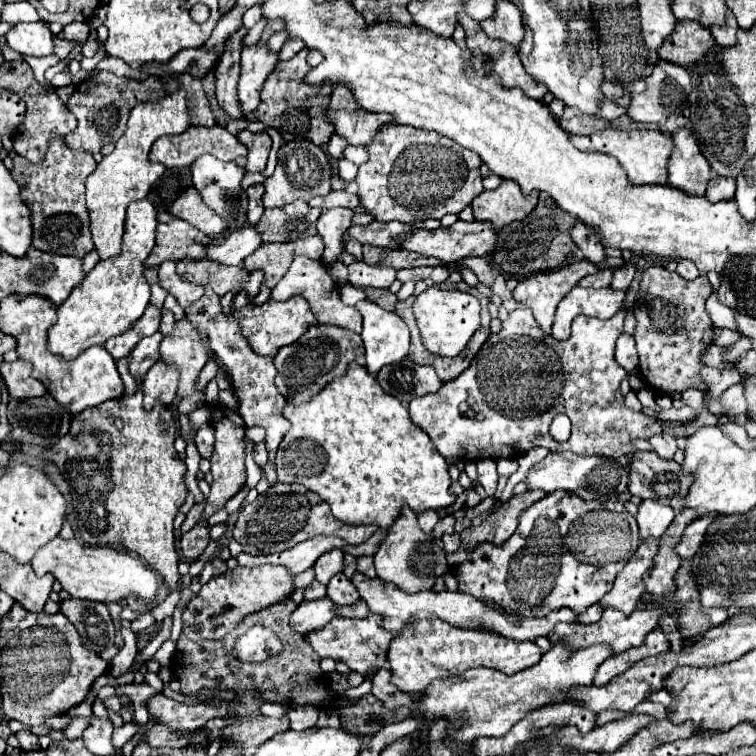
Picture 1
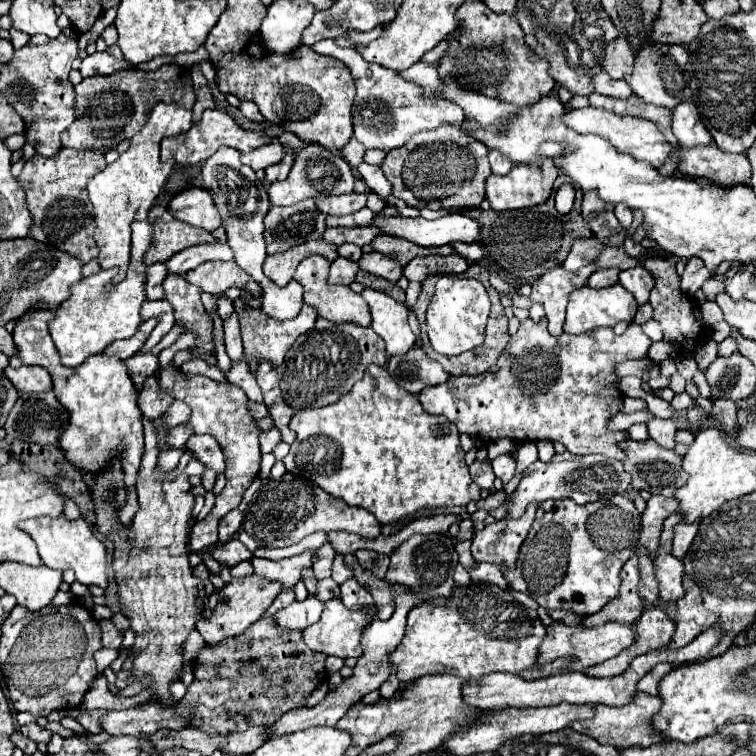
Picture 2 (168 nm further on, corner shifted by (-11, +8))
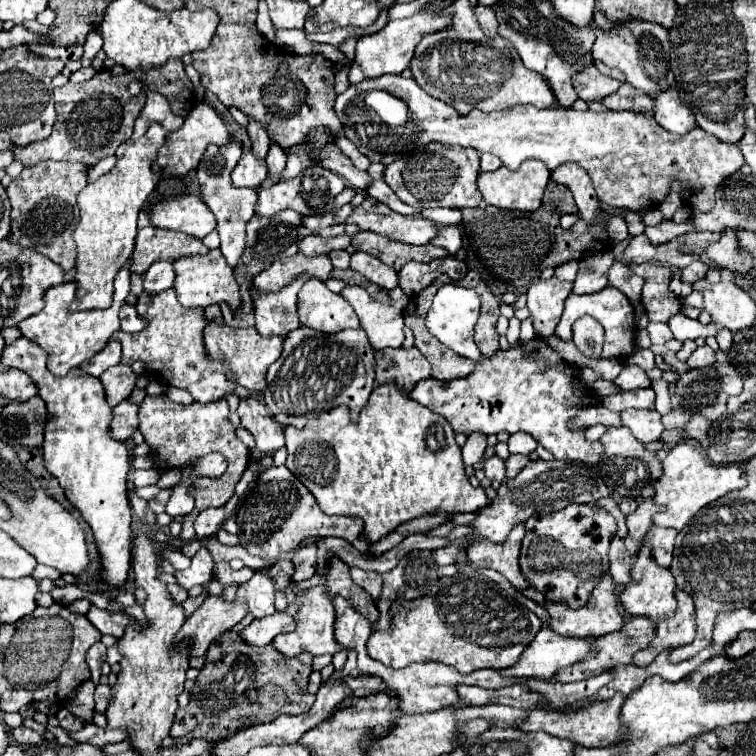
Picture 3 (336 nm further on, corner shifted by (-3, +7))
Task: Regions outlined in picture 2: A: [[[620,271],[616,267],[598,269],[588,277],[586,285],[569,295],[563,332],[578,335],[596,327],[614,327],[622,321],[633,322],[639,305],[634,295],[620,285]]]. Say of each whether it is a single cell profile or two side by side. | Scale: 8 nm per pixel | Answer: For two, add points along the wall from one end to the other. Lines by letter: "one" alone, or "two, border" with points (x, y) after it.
A: two, border (619, 282), (601, 288), (586, 285)

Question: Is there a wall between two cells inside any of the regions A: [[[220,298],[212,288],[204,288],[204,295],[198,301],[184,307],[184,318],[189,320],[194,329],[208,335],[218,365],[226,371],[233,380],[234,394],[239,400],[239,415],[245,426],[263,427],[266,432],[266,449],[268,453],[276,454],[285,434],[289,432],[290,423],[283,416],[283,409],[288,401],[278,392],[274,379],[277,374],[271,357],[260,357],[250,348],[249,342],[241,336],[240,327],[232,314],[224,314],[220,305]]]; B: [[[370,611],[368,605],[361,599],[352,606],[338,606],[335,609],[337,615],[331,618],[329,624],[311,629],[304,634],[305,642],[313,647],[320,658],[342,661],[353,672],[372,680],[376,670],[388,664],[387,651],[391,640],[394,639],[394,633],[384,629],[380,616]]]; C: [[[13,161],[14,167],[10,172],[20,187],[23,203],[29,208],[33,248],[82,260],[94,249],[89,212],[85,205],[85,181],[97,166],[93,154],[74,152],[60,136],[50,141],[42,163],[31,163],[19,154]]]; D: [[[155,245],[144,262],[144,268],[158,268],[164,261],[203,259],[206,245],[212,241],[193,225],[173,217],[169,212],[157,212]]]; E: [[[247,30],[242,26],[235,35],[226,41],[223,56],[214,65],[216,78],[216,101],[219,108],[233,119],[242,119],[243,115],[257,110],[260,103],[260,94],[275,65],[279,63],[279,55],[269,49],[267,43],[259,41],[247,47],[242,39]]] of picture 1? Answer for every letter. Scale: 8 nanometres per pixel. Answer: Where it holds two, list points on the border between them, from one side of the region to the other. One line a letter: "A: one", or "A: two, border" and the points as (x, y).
A: one
B: two, border (370, 613), (362, 618), (336, 615)
C: one
D: one
E: two, border (243, 45), (240, 48), (239, 54), (239, 78), (237, 82), (239, 107), (243, 114)

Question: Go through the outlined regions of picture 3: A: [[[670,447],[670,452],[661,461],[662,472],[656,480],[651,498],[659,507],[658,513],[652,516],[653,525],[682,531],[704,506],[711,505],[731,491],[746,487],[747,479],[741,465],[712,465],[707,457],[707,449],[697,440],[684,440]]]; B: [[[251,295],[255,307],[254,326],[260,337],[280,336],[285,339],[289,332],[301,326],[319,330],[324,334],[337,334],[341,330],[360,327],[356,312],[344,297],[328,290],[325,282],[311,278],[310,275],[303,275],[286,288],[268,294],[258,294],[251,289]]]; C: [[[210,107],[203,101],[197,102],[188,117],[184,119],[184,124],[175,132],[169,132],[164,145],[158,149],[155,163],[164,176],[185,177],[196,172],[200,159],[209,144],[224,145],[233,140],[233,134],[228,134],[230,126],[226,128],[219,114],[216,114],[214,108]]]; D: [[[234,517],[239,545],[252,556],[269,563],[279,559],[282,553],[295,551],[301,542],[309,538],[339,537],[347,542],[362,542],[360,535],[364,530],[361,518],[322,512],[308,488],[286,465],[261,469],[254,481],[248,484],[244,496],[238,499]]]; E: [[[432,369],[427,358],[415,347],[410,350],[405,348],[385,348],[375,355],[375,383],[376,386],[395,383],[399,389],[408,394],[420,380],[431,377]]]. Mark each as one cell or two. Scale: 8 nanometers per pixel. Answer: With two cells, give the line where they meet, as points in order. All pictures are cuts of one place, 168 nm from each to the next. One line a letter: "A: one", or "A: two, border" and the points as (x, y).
A: one
B: two, border (311, 278), (299, 289), (296, 297), (296, 313), (301, 325)
C: one
D: one
E: one

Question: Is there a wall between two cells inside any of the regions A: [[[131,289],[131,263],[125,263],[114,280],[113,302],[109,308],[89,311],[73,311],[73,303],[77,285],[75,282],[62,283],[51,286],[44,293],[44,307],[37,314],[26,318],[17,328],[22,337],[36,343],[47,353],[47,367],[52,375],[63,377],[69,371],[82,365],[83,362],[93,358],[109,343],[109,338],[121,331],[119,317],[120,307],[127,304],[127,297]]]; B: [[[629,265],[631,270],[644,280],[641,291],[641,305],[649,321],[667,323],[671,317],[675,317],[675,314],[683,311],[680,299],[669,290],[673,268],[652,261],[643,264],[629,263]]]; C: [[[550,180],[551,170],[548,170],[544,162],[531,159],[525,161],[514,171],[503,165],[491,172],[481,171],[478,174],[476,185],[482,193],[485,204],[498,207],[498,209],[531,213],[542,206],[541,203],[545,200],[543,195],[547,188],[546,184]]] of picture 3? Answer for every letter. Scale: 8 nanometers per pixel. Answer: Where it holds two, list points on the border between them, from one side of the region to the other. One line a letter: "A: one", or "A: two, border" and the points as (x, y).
A: one
B: one
C: one

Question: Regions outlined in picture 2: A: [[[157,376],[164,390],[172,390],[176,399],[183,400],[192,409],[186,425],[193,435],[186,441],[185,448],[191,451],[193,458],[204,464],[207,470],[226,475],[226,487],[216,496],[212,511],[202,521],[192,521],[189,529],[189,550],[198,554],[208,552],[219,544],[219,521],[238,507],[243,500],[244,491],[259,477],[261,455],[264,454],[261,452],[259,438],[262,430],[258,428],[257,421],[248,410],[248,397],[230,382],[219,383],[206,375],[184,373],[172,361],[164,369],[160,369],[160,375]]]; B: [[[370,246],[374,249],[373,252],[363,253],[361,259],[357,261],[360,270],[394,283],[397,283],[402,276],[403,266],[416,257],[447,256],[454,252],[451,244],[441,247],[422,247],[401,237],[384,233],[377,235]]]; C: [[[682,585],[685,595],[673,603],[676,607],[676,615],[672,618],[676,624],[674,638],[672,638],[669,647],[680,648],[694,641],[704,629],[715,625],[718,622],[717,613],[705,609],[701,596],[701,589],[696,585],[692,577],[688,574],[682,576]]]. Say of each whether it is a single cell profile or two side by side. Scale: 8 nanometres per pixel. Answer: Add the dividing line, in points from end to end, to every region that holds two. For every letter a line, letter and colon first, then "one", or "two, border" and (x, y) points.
A: two, border (193, 434), (207, 433), (215, 438), (224, 457), (225, 473)
B: two, border (373, 251), (382, 252), (395, 259), (402, 266)
C: one

